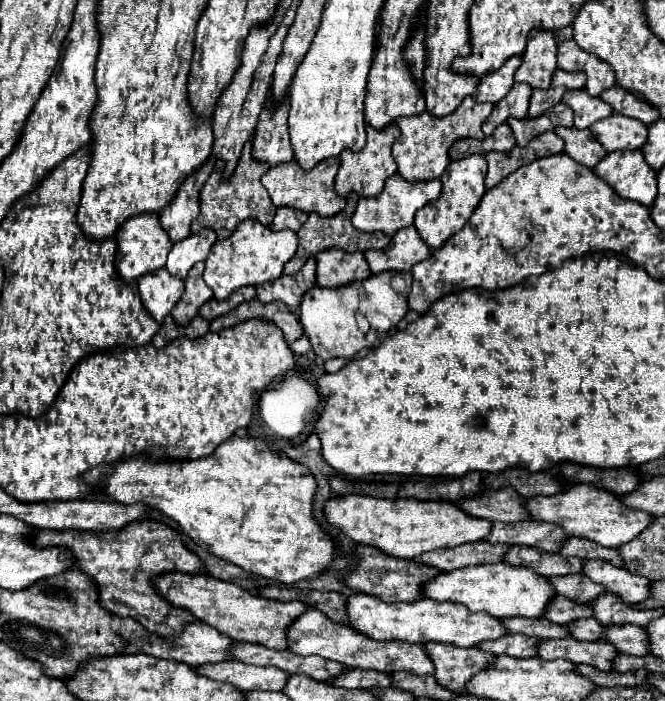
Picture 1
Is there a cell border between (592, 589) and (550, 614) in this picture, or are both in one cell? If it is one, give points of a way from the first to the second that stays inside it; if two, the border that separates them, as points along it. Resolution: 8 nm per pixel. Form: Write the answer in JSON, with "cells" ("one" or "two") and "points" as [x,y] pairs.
{"cells":"two","points":[[556,596],[567,597],[568,600],[575,601],[575,603],[588,604]]}

